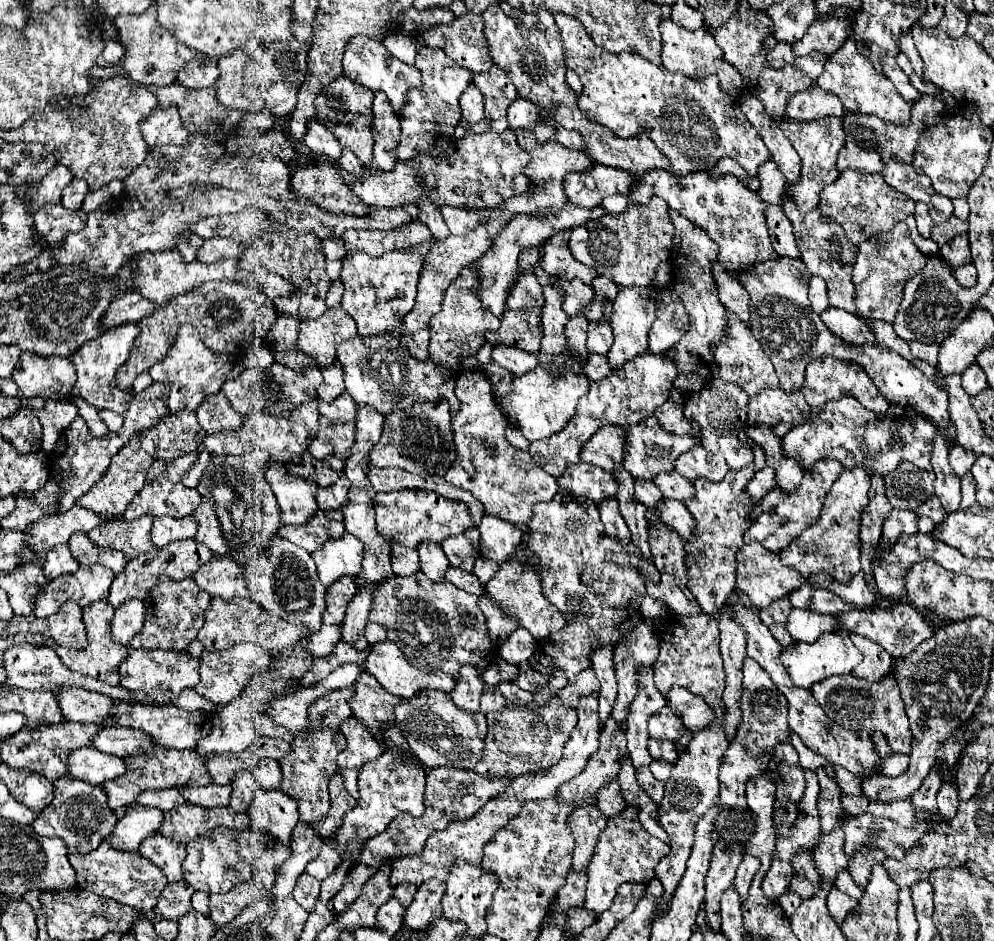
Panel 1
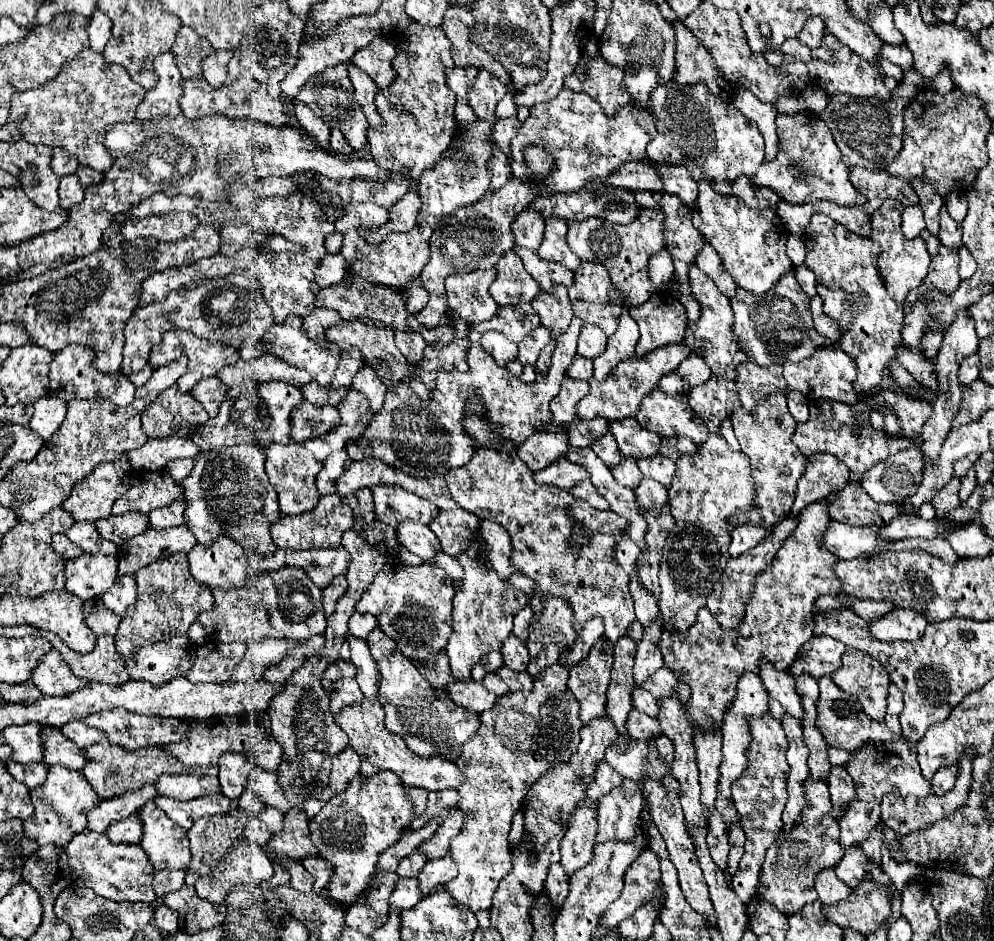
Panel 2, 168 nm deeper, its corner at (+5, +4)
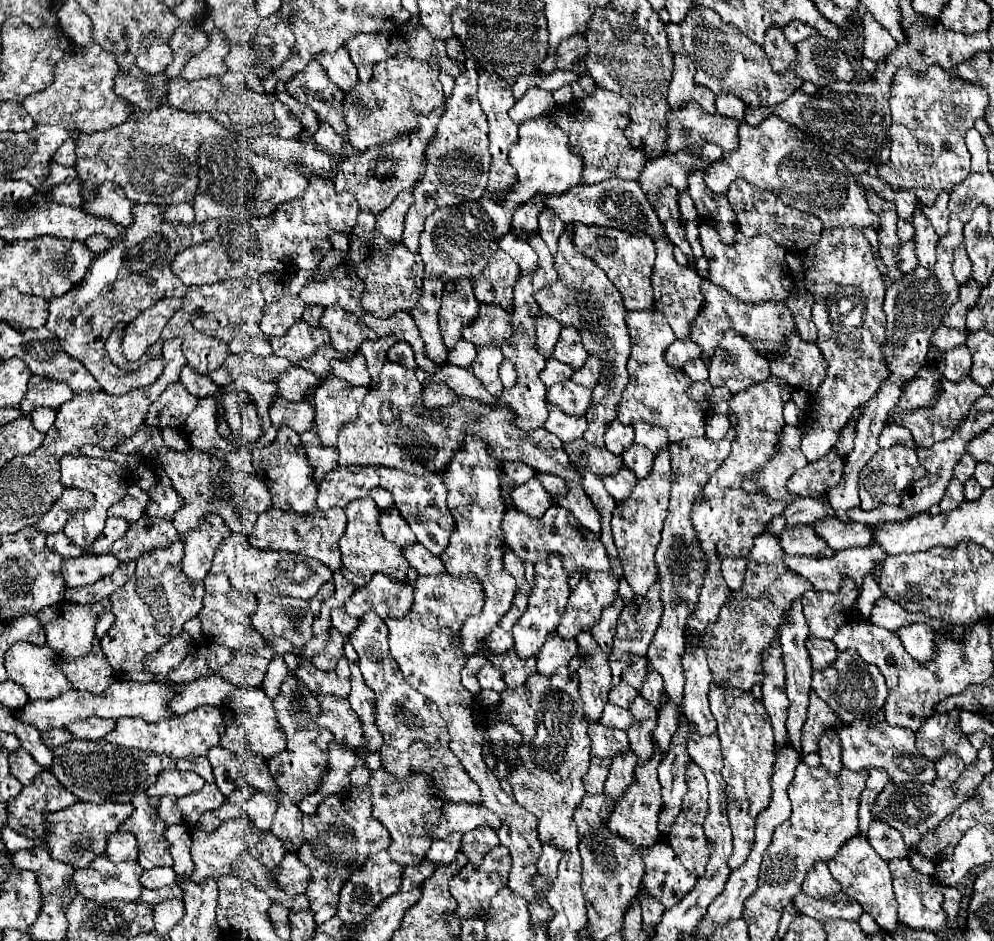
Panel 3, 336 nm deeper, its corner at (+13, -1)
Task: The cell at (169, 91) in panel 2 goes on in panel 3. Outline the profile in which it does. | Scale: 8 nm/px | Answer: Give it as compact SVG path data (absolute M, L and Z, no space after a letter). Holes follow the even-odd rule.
M151 42L149 50L145 50L137 56L137 66L145 74L153 74L153 76L165 72L169 62L173 62L173 52L167 42Z

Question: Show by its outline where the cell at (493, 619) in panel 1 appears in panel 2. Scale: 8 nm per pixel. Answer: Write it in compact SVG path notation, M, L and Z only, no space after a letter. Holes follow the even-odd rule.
M475 529L469 549L465 549L465 553L457 555L457 561L461 563L465 575L461 581L455 581L455 597L453 597L453 633L449 637L449 645L447 645L447 655L451 661L451 671L453 677L457 681L471 681L471 667L489 651L497 651L501 649L503 641L507 639L509 631L513 629L513 615L519 613L525 605L527 605L527 597L523 591L515 589L509 579L501 579L497 575L497 571L493 569L493 565L489 563L487 551L485 551L485 541L481 541L481 531Z

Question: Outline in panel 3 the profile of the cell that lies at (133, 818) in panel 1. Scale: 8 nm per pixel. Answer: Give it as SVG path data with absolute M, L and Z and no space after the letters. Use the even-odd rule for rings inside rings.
M113 832L107 838L107 850L105 854L113 862L125 862L125 860L137 860L137 840L129 832Z

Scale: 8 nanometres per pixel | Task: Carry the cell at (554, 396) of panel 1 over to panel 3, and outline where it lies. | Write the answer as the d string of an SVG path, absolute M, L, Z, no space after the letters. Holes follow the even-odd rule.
M569 380L561 386L547 388L547 404L561 408L565 414L583 416L591 406L591 390Z

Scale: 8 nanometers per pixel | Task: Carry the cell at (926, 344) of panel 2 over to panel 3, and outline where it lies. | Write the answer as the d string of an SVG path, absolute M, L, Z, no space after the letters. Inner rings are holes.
M939 326L937 332L933 332L931 348L935 348L941 354L945 354L945 352L949 352L949 350L965 344L965 338L967 338L967 334L959 334L957 330L949 330L945 326Z

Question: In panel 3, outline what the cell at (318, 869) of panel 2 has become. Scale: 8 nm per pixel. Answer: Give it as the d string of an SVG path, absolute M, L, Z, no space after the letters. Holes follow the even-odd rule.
M291 852L285 854L281 862L281 874L277 874L277 882L289 890L289 894L305 894L309 886L311 870Z

